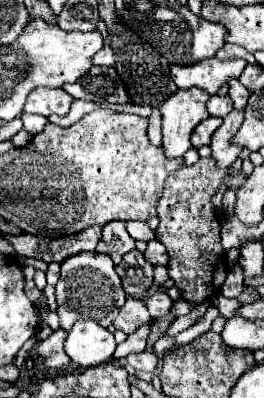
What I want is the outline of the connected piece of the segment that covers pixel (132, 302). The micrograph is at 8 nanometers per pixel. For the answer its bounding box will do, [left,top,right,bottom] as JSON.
[113,297,151,335]

